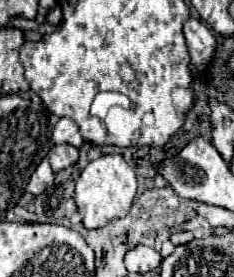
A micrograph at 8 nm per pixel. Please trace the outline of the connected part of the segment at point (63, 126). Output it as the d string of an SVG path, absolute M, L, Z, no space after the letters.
M58 118L58 122L54 124L52 140L54 140L54 144L72 144L76 148L80 148L84 144L80 130L72 118Z

